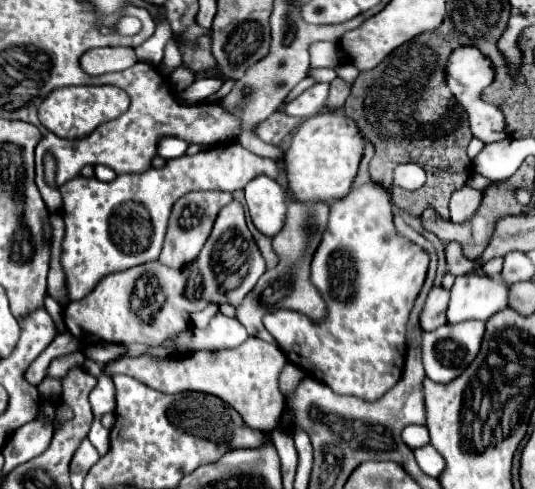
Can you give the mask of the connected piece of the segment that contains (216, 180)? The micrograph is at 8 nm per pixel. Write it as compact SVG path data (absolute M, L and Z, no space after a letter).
M219 143L212 145L207 151L199 151L197 155L185 155L179 159L169 159L165 167L161 169L149 169L141 175L119 175L111 183L103 183L99 179L85 179L75 177L67 181L63 187L59 187L63 195L63 207L61 217L65 221L65 237L61 245L61 267L65 273L65 287L67 287L67 299L79 301L83 299L95 285L109 273L125 271L129 267L157 261L165 231L167 231L167 219L171 215L171 209L179 197L183 197L189 191L227 191L233 193L237 189L245 189L245 185L255 179L257 175L267 175L273 179L283 179L283 165L265 157L259 157L251 151L247 151L241 143Z

